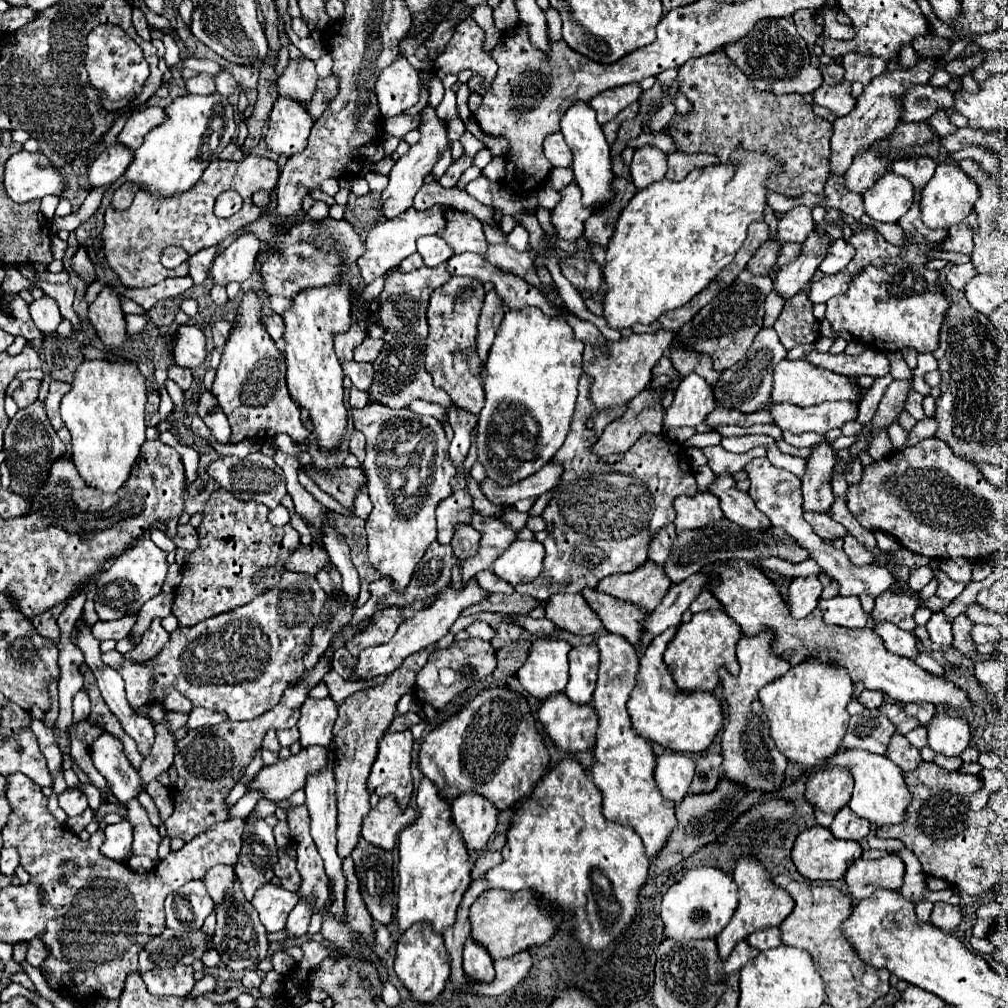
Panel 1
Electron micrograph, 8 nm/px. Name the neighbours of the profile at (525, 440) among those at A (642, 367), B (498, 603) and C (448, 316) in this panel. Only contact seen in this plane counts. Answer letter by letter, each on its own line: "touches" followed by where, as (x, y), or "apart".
A: touches (581, 359)
B: apart
C: touches (483, 389)

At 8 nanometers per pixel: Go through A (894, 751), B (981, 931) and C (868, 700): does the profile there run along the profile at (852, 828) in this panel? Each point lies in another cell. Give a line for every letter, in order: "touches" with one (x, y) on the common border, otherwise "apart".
A: apart
B: apart
C: apart

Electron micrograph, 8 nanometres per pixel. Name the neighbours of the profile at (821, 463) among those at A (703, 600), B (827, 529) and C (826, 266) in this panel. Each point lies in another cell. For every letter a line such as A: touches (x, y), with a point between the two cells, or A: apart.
A: apart
B: touches (817, 511)
C: apart

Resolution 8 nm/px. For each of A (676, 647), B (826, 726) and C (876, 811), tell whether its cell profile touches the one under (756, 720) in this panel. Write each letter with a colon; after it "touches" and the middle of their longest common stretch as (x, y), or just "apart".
A: touches (737, 658)
B: touches (768, 717)
C: touches (784, 773)

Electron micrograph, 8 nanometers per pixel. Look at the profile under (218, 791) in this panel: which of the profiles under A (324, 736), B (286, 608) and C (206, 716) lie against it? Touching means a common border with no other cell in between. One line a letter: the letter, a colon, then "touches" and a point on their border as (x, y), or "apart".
A: touches (299, 711)
B: touches (273, 706)
C: touches (208, 725)

